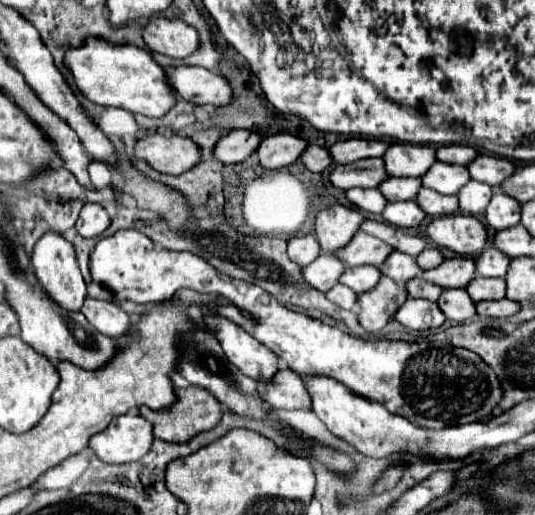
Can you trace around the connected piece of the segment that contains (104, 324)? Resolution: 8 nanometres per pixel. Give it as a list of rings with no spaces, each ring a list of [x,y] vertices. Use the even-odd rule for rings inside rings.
[[[87,296],[81,312],[95,330],[113,340],[119,340],[131,322],[127,312],[119,304],[113,304],[113,300],[95,300]]]

